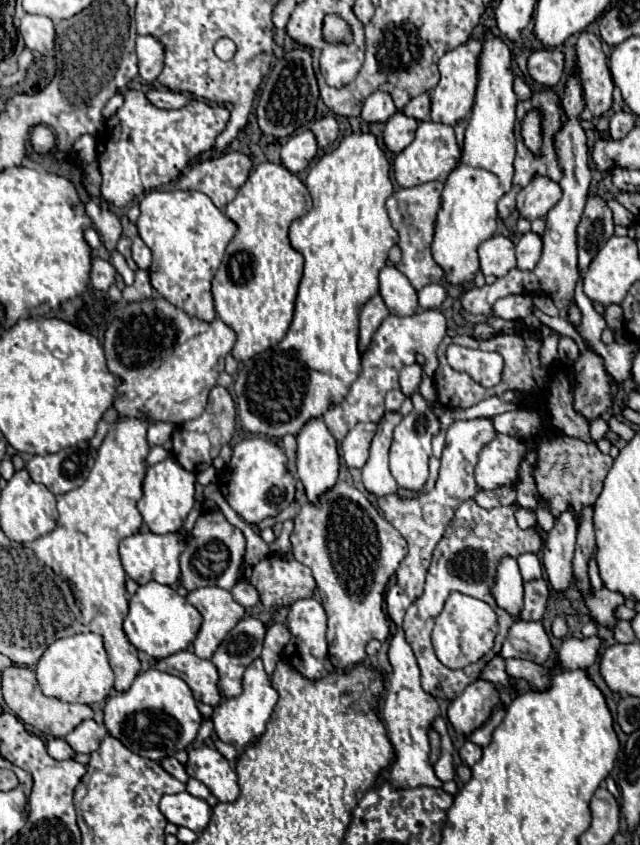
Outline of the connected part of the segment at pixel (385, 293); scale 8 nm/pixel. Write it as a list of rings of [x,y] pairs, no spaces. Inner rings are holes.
[[[392,264],[380,272],[380,296],[392,316],[412,316],[418,310],[418,296],[408,278]]]

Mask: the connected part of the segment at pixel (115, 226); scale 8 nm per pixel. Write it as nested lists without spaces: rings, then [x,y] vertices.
[[[93,200],[85,204],[85,209],[88,212],[88,216],[92,218],[94,228],[98,230],[98,234],[102,238],[104,248],[112,254],[116,250],[116,242],[118,242],[118,238],[122,234],[120,220],[110,210],[102,210],[100,204],[96,204]]]

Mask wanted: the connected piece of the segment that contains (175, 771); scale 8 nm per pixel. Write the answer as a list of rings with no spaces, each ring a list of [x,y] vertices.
[[[168,756],[168,758],[162,758],[160,760],[160,766],[168,772],[168,774],[172,774],[176,780],[180,780],[180,782],[188,782],[188,774],[186,774],[186,770],[184,770],[184,766],[174,758],[174,756]]]

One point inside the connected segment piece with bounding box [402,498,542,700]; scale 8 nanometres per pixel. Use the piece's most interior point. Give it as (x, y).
(464, 560)

